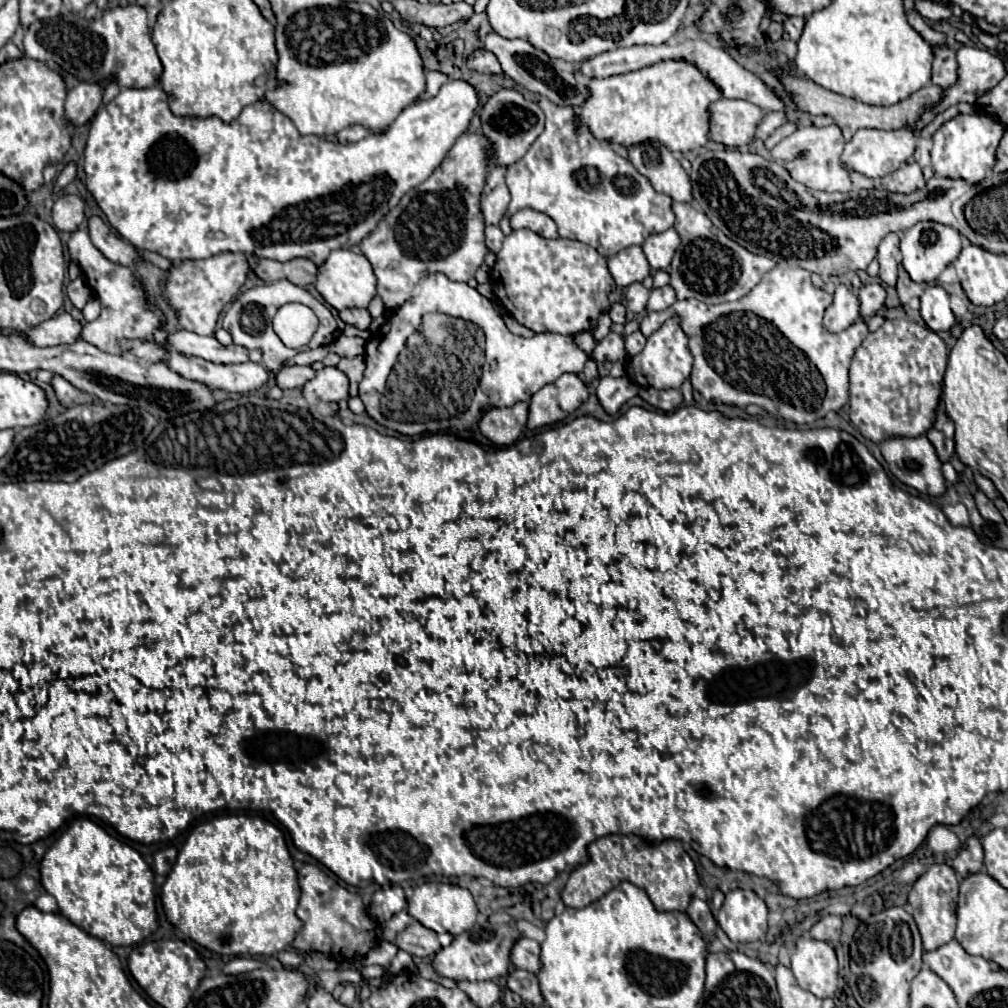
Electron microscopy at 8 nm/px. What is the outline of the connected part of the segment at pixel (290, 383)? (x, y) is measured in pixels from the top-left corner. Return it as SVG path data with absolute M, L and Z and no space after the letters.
M292 365L292 367L284 367L276 373L276 385L280 389L294 389L294 387L302 387L306 381L310 381L314 377L314 369L312 367L300 367L300 365Z

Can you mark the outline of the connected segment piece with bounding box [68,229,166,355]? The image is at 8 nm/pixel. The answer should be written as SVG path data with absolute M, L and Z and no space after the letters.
M76 229L72 233L72 237L68 241L68 249L70 249L70 259L80 265L86 283L94 289L94 293L100 297L100 303L102 303L100 317L96 321L84 325L82 337L88 343L96 345L98 349L116 353L116 355L120 355L122 351L118 351L118 347L114 347L114 339L154 339L158 345L164 345L162 335L166 335L166 333L160 331L160 315L146 303L142 287L136 283L132 269L106 259L92 245L86 229Z

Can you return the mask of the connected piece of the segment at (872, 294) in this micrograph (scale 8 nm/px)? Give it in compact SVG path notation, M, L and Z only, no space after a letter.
M870 283L864 285L858 291L858 301L860 301L860 317L872 317L876 315L882 307L884 307L884 299L886 299L886 289L880 283Z

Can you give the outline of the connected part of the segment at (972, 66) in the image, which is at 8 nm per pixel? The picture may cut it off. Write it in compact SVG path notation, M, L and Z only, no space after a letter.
M962 47L956 53L958 57L958 83L954 87L948 87L944 91L942 103L936 107L924 111L922 123L918 123L918 129L922 129L934 113L944 111L946 107L952 107L956 103L976 103L976 97L986 93L994 83L998 83L1006 75L1004 61L990 53L988 49L976 49L976 47Z

